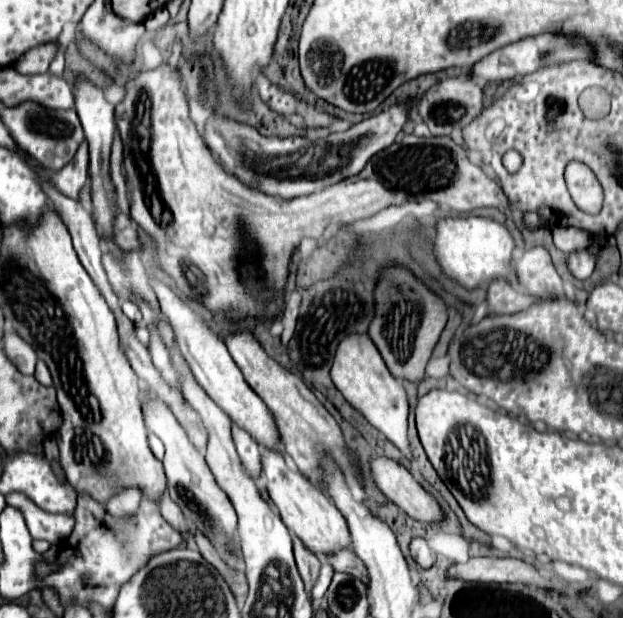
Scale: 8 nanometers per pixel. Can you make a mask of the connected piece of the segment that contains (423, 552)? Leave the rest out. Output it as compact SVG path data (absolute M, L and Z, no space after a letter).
M412 539L410 543L410 555L412 559L422 567L422 569L428 569L434 565L434 559L432 559L432 551L428 547L428 543L424 539Z

